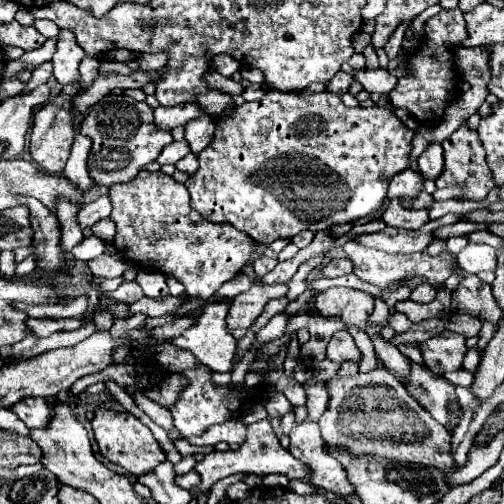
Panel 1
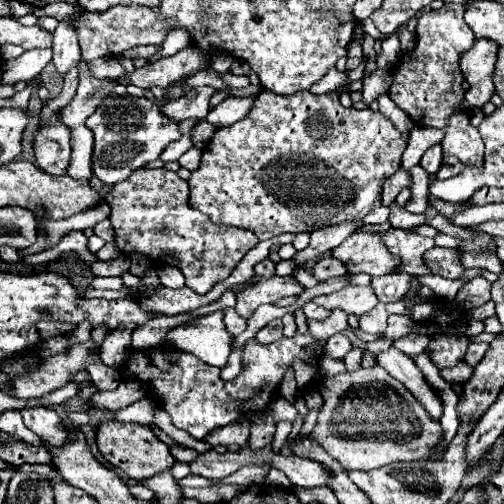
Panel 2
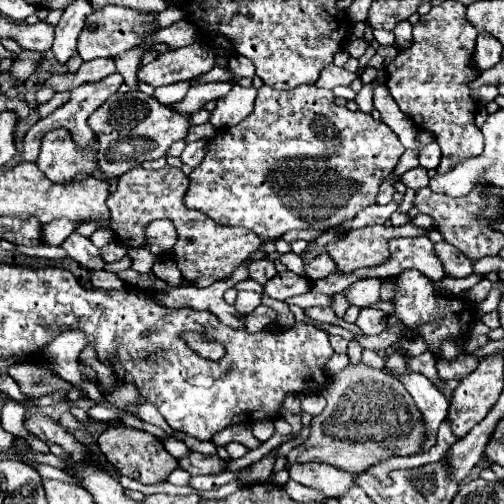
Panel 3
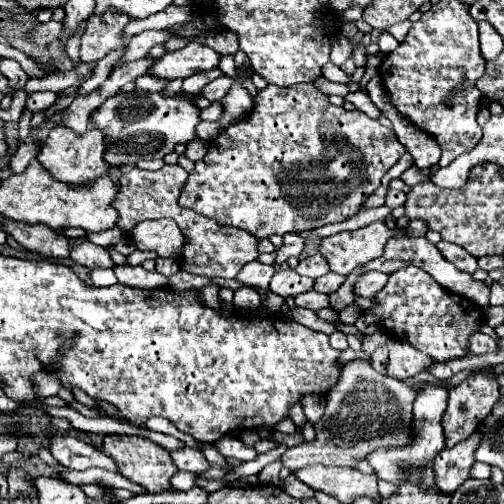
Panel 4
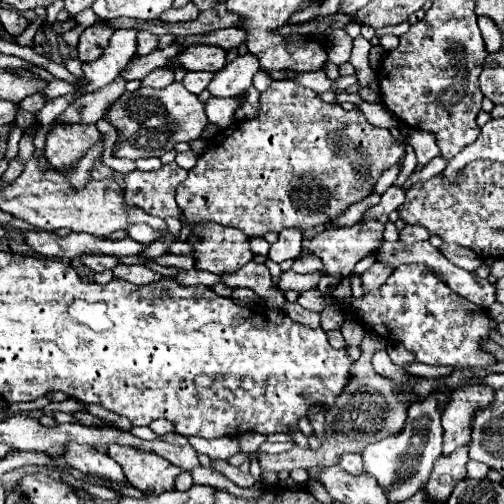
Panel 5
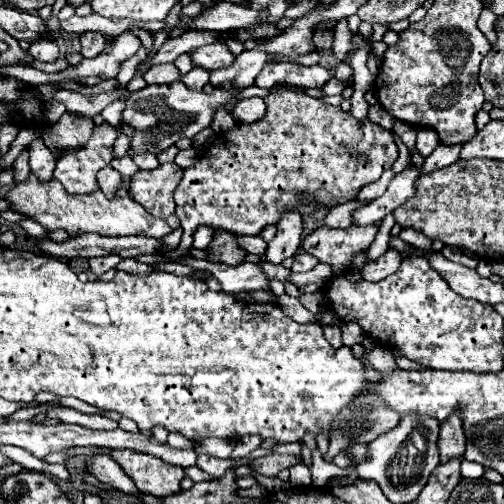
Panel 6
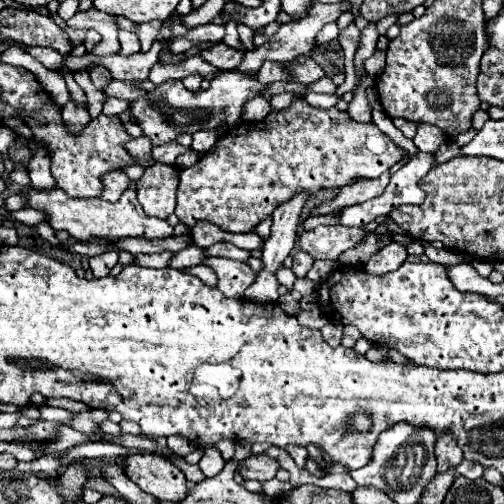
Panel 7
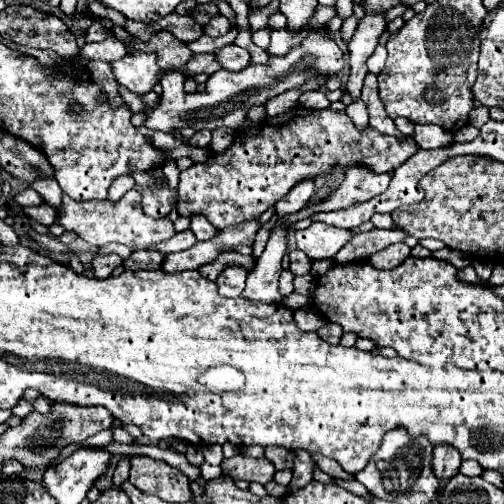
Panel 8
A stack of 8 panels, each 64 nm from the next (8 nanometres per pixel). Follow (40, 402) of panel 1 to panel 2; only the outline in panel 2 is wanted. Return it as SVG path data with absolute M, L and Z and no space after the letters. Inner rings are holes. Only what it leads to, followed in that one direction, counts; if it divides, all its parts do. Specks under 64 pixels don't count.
M36 406L36 408L24 408L20 410L24 424L36 432L48 446L52 448L62 448L70 440L70 432L62 426L60 416L46 406Z

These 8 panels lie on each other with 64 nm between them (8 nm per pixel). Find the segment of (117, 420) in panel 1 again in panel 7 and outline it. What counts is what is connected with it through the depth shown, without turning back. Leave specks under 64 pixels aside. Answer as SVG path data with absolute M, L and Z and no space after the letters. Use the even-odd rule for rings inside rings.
M156 454L128 456L126 476L158 500L180 502L188 494L186 476L172 462Z

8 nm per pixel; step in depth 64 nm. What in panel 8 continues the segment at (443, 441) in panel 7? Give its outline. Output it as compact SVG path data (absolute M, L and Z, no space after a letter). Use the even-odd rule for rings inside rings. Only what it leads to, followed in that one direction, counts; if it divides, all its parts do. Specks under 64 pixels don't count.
M436 446L434 454L432 454L432 470L436 474L436 478L444 484L448 482L454 474L458 474L460 468L460 454L456 452L456 448L450 446Z

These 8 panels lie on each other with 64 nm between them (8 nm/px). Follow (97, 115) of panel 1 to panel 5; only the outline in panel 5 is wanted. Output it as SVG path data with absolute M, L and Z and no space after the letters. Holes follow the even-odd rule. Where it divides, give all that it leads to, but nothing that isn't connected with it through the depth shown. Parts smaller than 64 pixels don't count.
M172 82L160 90L142 86L136 92L126 92L110 106L106 120L110 120L122 134L122 144L116 150L116 156L132 160L148 156L160 158L164 152L172 150L176 142L192 142L200 138L208 126L206 104L196 94L188 92L182 82Z

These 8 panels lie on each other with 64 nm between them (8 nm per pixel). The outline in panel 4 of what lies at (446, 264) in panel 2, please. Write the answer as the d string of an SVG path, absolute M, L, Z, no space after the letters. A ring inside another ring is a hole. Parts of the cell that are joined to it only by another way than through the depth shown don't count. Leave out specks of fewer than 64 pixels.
M440 240L436 244L436 248L442 252L444 258L448 258L456 268L460 268L464 272L472 274L478 268L478 258L472 256L472 254L468 254L468 252L464 252L464 248L460 248L458 244L448 244L448 242Z

